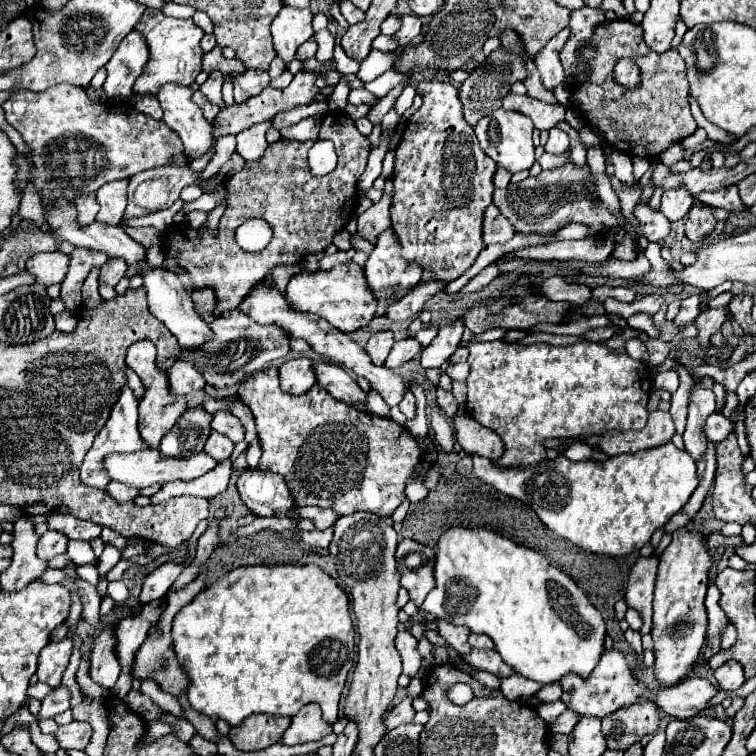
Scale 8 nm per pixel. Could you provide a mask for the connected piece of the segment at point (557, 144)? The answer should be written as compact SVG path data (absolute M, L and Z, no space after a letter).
M557 127L549 131L549 141L545 149L557 149L557 153L565 153L569 149L569 135Z

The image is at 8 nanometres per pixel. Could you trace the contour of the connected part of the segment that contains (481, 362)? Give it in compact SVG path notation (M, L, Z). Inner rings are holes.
M493 341L471 343L467 349L467 361L471 365L471 373L467 377L467 411L477 423L489 427L503 439L505 453L501 461L495 461L501 467L519 467L543 461L543 439L569 439L583 433L601 433L605 429L643 429L647 423L651 383L641 381L637 363L625 351L618 353L617 350L589 341L577 341L565 347L553 347L547 343L521 347L507 341Z

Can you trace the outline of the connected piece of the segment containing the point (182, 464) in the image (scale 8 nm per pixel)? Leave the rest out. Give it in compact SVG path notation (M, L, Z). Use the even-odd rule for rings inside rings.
M145 449L145 451L137 451L137 453L121 453L121 455L113 455L105 459L105 469L109 473L109 477L113 477L119 483L131 485L131 487L149 487L153 483L171 483L171 481L193 481L201 475L205 475L207 471L211 471L217 465L217 461L213 457L209 457L207 453L195 453L193 457L187 459L177 459L177 457L163 457L157 449Z

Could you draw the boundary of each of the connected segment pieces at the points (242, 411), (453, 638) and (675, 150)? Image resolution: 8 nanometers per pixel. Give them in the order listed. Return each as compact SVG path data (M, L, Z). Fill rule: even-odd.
M237 399L237 401L233 401L231 411L239 417L239 421L243 423L243 427L245 427L245 431L247 431L245 441L251 443L253 439L257 439L257 429L255 429L255 421L253 421L253 413L251 413L251 409L249 409L247 405L243 405L243 403Z
M439 621L439 635L457 651L457 653L469 653L471 645L467 643L469 637L469 629L459 627L459 625L451 625L447 621Z
M675 143L675 145L671 145L669 149L665 149L659 157L661 157L661 161L669 167L669 165L673 165L673 163L677 163L677 161L683 159L683 147Z

